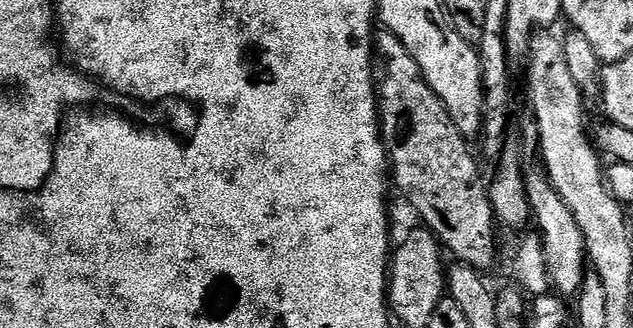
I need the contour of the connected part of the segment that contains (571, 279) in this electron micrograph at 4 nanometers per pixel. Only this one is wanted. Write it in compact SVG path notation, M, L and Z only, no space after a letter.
M529 174L526 182L528 184L528 203L532 207L532 219L534 223L537 223L539 235L544 240L545 259L548 263L551 286L561 296L579 296L580 287L584 284L586 274L586 268L584 268L586 252L582 229L579 228L578 221L575 220L563 198L549 183L547 174Z

